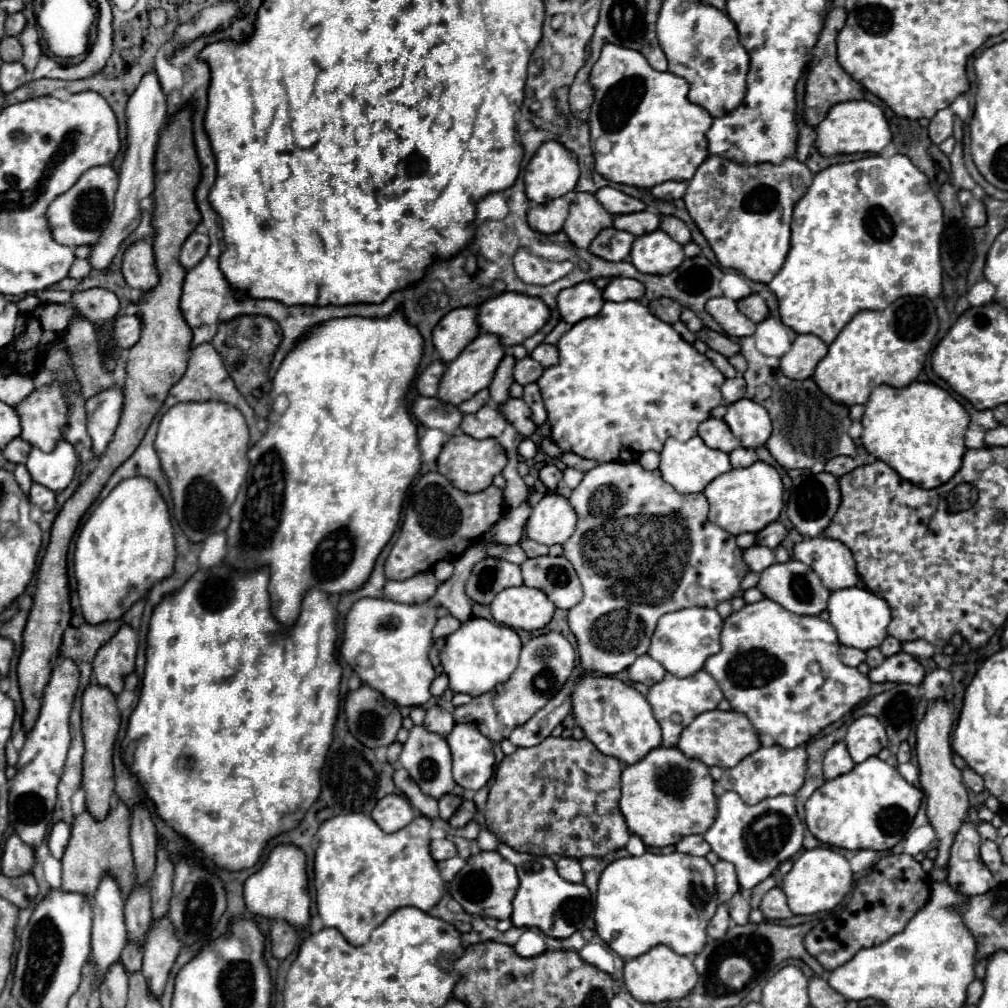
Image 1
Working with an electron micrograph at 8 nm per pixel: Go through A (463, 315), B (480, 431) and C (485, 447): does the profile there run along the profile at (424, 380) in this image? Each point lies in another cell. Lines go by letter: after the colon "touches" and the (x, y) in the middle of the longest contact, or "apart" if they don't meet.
A: touches (441, 361)
B: apart
C: apart

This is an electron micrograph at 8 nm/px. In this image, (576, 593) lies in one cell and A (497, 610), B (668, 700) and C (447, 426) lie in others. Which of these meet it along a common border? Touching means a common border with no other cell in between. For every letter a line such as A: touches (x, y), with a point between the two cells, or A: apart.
A: touches (543, 592)
B: apart
C: apart

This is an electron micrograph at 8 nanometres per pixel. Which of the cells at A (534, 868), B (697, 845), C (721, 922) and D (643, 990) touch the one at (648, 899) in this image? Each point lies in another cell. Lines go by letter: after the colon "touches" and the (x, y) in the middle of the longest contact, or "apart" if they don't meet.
A: touches (592, 904)
B: touches (690, 854)
C: touches (709, 921)
D: touches (658, 945)

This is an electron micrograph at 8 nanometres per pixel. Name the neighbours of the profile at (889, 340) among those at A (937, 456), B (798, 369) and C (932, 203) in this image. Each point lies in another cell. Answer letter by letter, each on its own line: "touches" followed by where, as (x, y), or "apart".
A: touches (889, 385)
B: touches (820, 361)
C: touches (880, 310)

